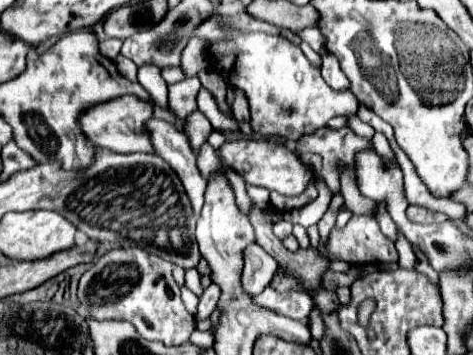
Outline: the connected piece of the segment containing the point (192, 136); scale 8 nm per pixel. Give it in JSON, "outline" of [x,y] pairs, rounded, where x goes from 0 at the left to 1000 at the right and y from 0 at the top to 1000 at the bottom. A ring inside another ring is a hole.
{"outline":[[[412,310],[408,321],[400,321],[391,349],[395,349],[391,355],[391,377],[400,383],[400,400],[404,400],[408,428],[416,428],[433,406],[433,394],[446,377],[450,355],[446,355],[446,344],[421,310]]]}

